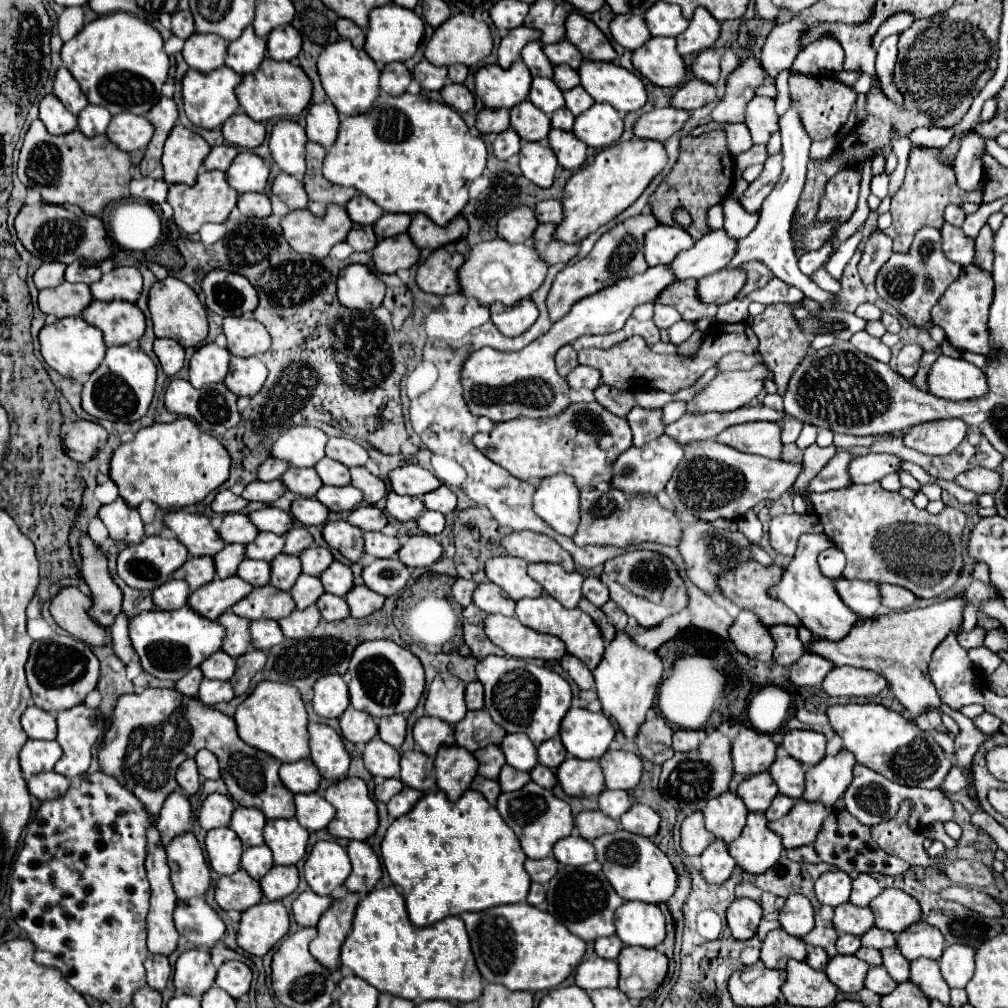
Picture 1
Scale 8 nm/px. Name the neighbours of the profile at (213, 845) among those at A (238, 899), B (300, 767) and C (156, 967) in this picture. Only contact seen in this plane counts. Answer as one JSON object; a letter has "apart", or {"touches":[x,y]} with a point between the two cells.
{"A":{"touches":[231,873]},"B":"apart","C":"apart"}

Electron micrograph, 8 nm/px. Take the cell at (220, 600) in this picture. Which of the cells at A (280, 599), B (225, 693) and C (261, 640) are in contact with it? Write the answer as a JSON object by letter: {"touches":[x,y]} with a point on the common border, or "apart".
{"A":{"touches":[242,598]},"B":"apart","C":"apart"}

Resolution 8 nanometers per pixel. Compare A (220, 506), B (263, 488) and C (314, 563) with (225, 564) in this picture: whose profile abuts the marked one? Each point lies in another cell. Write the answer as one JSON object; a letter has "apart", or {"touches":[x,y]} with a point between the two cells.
{"A":"apart","B":"apart","C":"apart"}

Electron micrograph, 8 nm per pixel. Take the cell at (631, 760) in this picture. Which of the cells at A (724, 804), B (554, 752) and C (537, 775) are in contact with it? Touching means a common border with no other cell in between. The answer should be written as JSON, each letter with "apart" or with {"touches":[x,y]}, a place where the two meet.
{"A":"apart","B":"apart","C":"apart"}

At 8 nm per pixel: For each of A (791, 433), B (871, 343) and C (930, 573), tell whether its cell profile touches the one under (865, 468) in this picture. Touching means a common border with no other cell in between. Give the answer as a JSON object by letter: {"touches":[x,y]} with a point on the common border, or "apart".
{"A":"apart","B":"apart","C":{"touches":[866,483]}}

